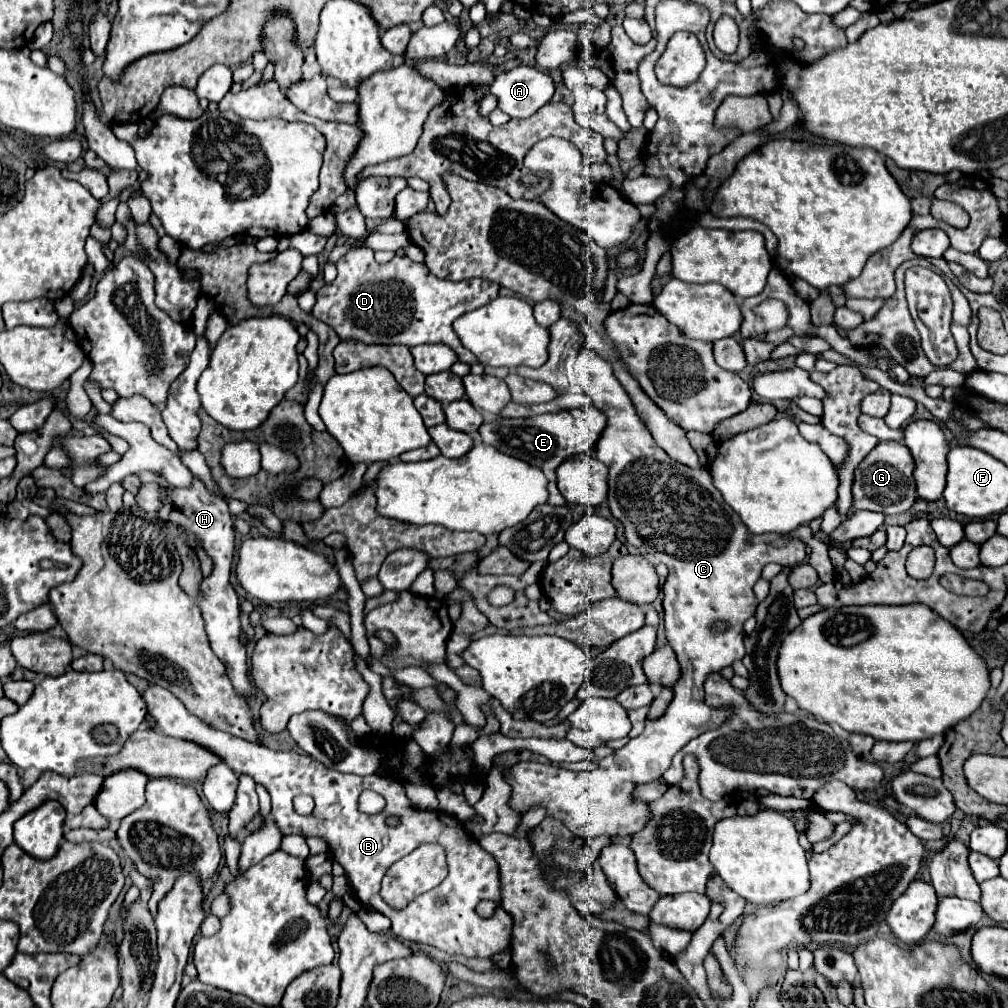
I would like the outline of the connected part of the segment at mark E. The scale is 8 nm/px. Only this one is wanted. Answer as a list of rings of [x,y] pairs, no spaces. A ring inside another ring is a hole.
[[[585,405],[571,411],[537,415],[533,419],[499,419],[493,423],[483,423],[479,433],[483,443],[521,459],[541,471],[555,471],[565,459],[581,453],[589,453],[607,425],[607,417],[593,405]]]

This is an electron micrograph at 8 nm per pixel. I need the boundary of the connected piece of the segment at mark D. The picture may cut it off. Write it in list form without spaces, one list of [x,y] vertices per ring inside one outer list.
[[[359,247],[349,253],[345,253],[337,261],[337,279],[331,285],[325,285],[317,291],[317,301],[313,307],[313,315],[319,321],[325,321],[329,327],[337,331],[341,339],[357,339],[363,343],[401,343],[407,347],[423,345],[423,343],[445,343],[449,345],[461,361],[473,365],[475,357],[457,341],[457,335],[453,331],[453,321],[461,317],[463,313],[477,309],[491,299],[495,299],[499,293],[499,285],[485,281],[485,279],[469,279],[469,281],[447,281],[435,277],[425,263],[415,263],[407,255],[399,257],[395,255],[393,261],[379,265],[373,259],[373,251],[369,247]]]

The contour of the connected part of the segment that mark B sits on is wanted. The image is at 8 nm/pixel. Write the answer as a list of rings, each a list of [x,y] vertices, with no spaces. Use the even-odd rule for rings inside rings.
[[[151,685],[143,699],[147,703],[149,713],[157,721],[157,729],[169,737],[179,737],[185,741],[199,741],[199,745],[205,745],[205,749],[211,749],[221,761],[231,767],[235,773],[249,773],[257,783],[265,785],[273,809],[271,815],[281,829],[283,835],[303,835],[303,837],[323,837],[329,843],[329,849],[337,863],[343,865],[345,875],[355,889],[355,895],[363,905],[369,905],[383,915],[387,915],[393,923],[393,933],[399,939],[405,941],[419,941],[425,945],[433,945],[445,953],[451,955],[465,955],[465,957],[491,957],[495,953],[501,953],[509,949],[511,945],[511,915],[505,913],[505,909],[499,905],[501,901],[501,889],[499,889],[499,867],[495,865],[495,859],[491,853],[487,853],[477,839],[473,839],[461,821],[457,821],[453,815],[443,811],[419,811],[413,809],[409,799],[405,797],[405,791],[401,783],[397,781],[385,781],[377,775],[359,777],[359,775],[347,775],[335,769],[327,769],[323,763],[315,761],[313,757],[305,753],[283,753],[283,751],[271,751],[263,745],[237,739],[229,733],[217,731],[209,727],[199,717],[191,715],[185,705],[167,689],[159,685]],[[363,789],[371,789],[385,797],[387,807],[379,815],[365,815],[357,809],[357,799]],[[297,795],[311,795],[315,801],[313,815],[303,817],[295,813],[293,799]],[[387,817],[399,817],[399,825],[387,825]],[[425,843],[437,843],[447,853],[447,865],[449,875],[441,883],[441,887],[435,887],[423,895],[419,895],[415,901],[411,901],[403,909],[391,909],[381,895],[381,879],[385,871],[401,857],[417,849]],[[441,895],[447,899],[445,905],[437,905],[435,897]],[[489,899],[495,901],[495,913],[489,919],[483,919],[477,915],[475,907],[479,901]]]

